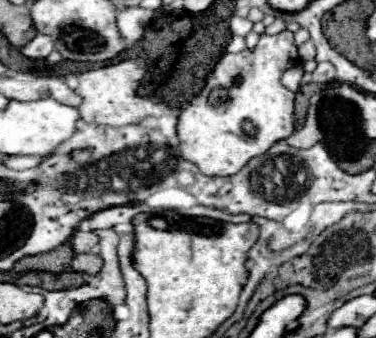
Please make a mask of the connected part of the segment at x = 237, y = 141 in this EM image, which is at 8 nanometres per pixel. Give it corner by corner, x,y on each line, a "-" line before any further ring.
281,31
279,35
261,35
255,51
241,51
241,53
225,53
217,63
215,71
207,79
203,91
183,109
177,125
177,137
181,141
179,151
181,157
195,163
203,175
211,177
227,177
241,171
249,159
267,153
267,149
289,137
293,133
293,101
295,93
285,89
281,83
281,75
289,69
299,65
297,47
293,45
293,33

